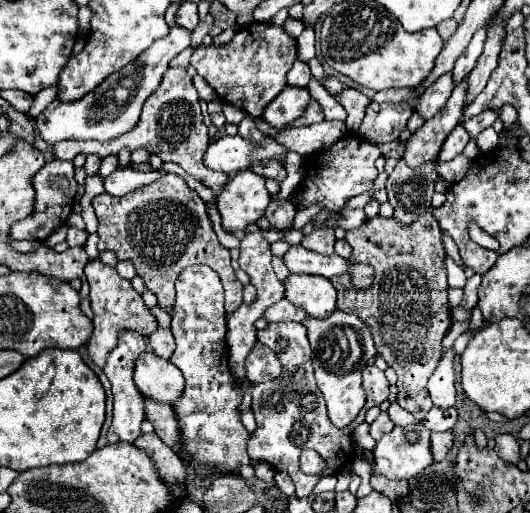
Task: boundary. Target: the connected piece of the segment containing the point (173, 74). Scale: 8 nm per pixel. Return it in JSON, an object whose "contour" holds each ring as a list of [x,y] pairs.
{"contour":[[[168,68],[162,76],[162,82],[158,86],[158,90],[144,102],[142,114],[138,124],[132,128],[132,132],[126,132],[118,138],[114,138],[112,142],[98,142],[98,140],[62,140],[54,144],[54,156],[60,160],[74,160],[76,154],[98,154],[100,158],[106,158],[108,154],[118,154],[122,148],[146,148],[148,152],[156,152],[160,154],[160,158],[164,162],[176,162],[178,166],[184,168],[184,172],[188,176],[194,176],[198,182],[202,182],[206,188],[210,188],[214,194],[220,194],[226,186],[226,182],[230,180],[230,176],[226,172],[218,172],[218,170],[210,170],[204,166],[204,152],[210,146],[210,136],[208,136],[208,128],[204,124],[204,116],[200,110],[200,100],[198,100],[198,92],[192,84],[192,76],[188,76],[186,68]]]}

